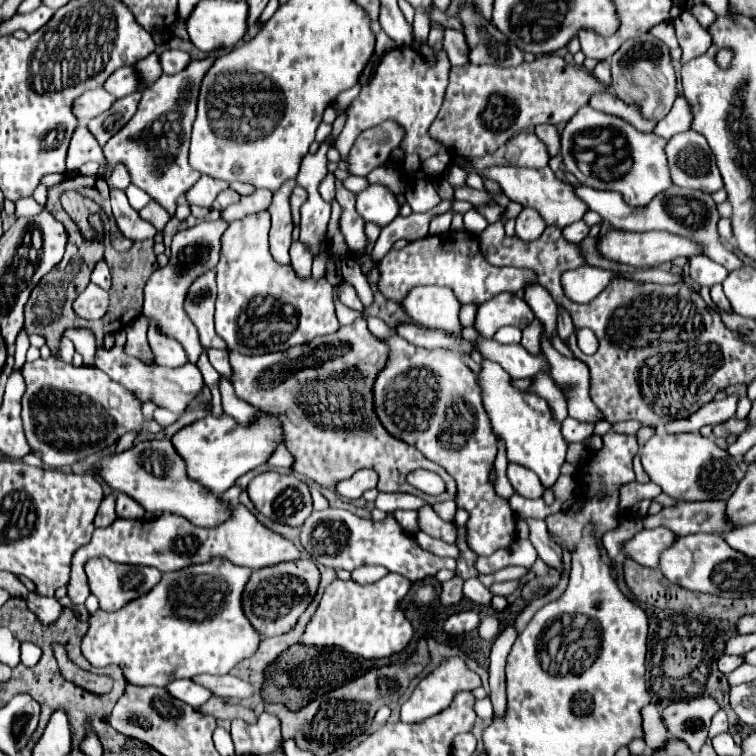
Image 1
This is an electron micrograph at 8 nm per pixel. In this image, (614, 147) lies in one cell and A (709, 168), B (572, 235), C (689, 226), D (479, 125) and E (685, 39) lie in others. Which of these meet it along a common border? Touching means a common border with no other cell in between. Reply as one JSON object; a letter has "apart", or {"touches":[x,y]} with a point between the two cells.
{"A":{"touches":[667,162]},"B":"apart","C":{"touches":[622,196]},"D":{"touches":[576,112]},"E":"apart"}

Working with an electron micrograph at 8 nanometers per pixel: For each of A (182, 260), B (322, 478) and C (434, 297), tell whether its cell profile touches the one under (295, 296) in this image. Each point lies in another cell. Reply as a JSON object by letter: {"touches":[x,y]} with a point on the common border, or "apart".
{"A":{"touches":[221,245]},"B":{"touches":[286,348]},"C":"apart"}

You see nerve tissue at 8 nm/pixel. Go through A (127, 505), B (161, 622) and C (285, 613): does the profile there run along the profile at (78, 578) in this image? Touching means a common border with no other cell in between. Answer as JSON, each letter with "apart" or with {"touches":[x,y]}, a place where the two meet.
{"A":{"touches":[130,518]},"B":{"touches":[208,562]},"C":{"touches":[277,562]}}

